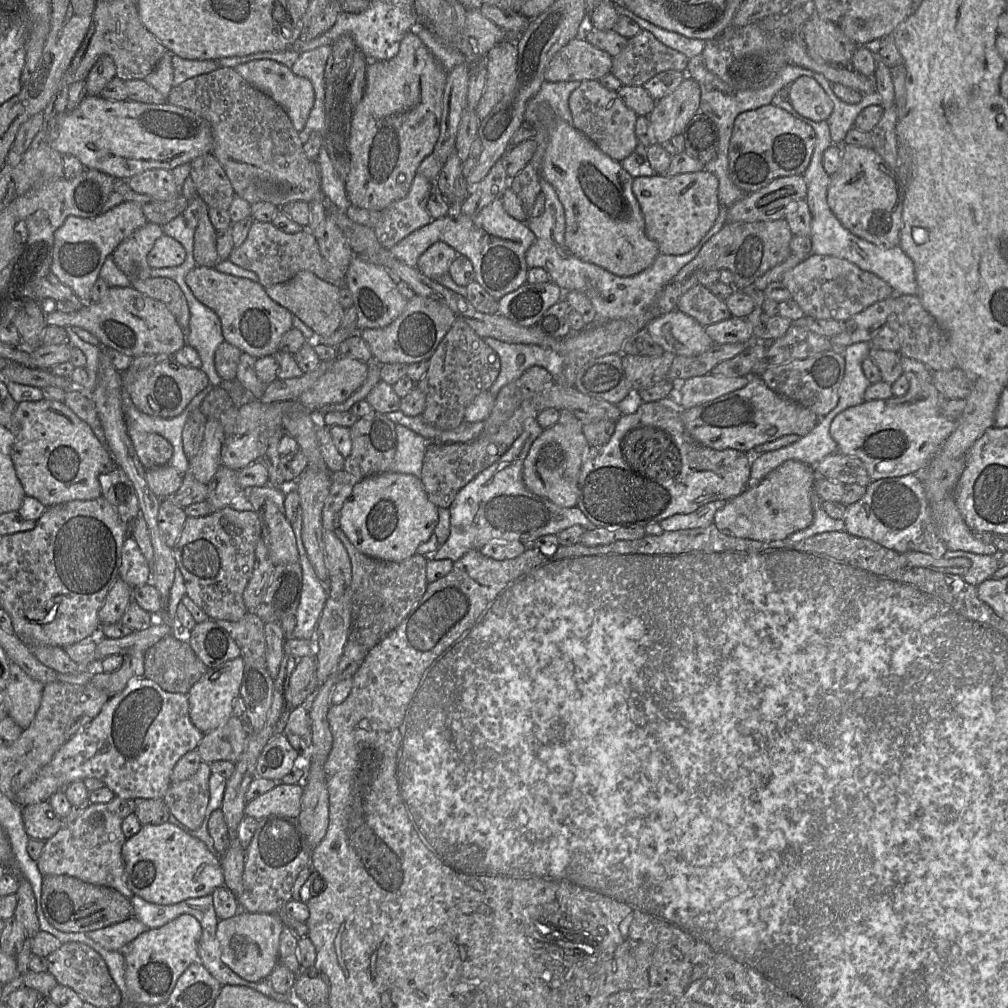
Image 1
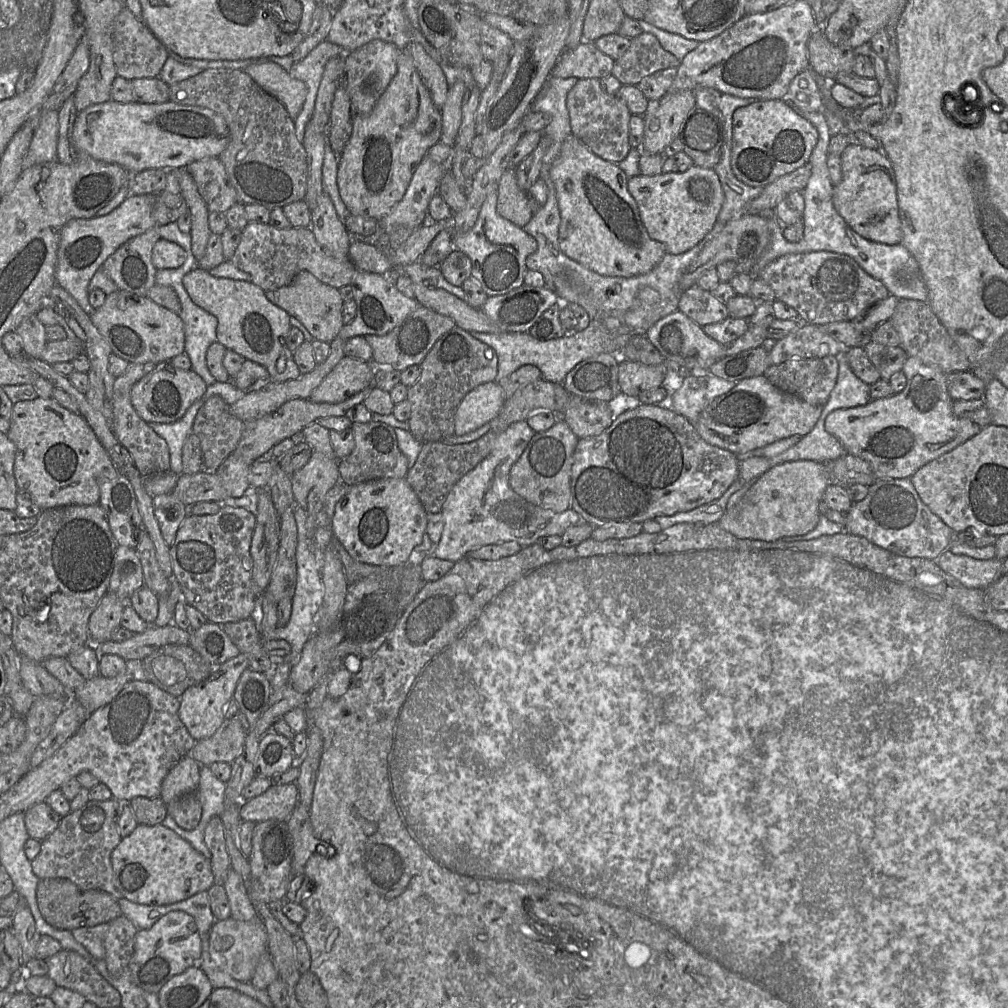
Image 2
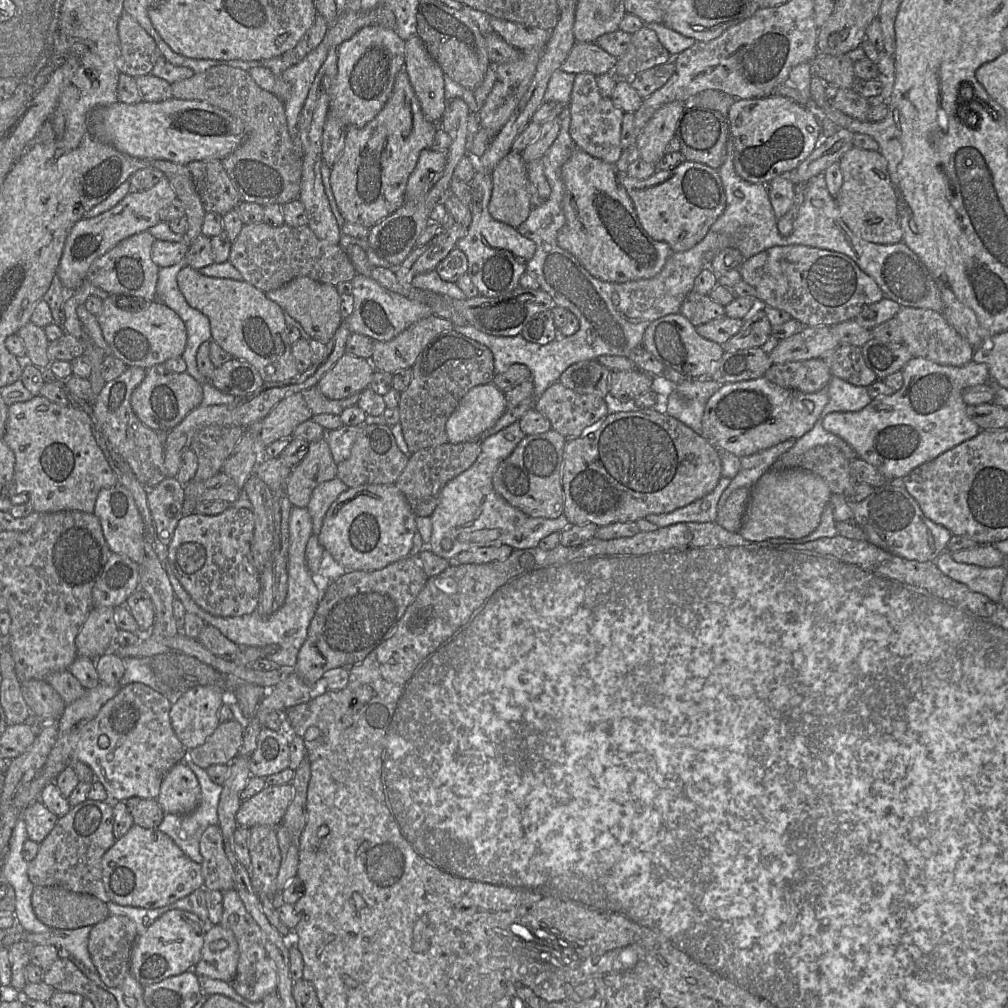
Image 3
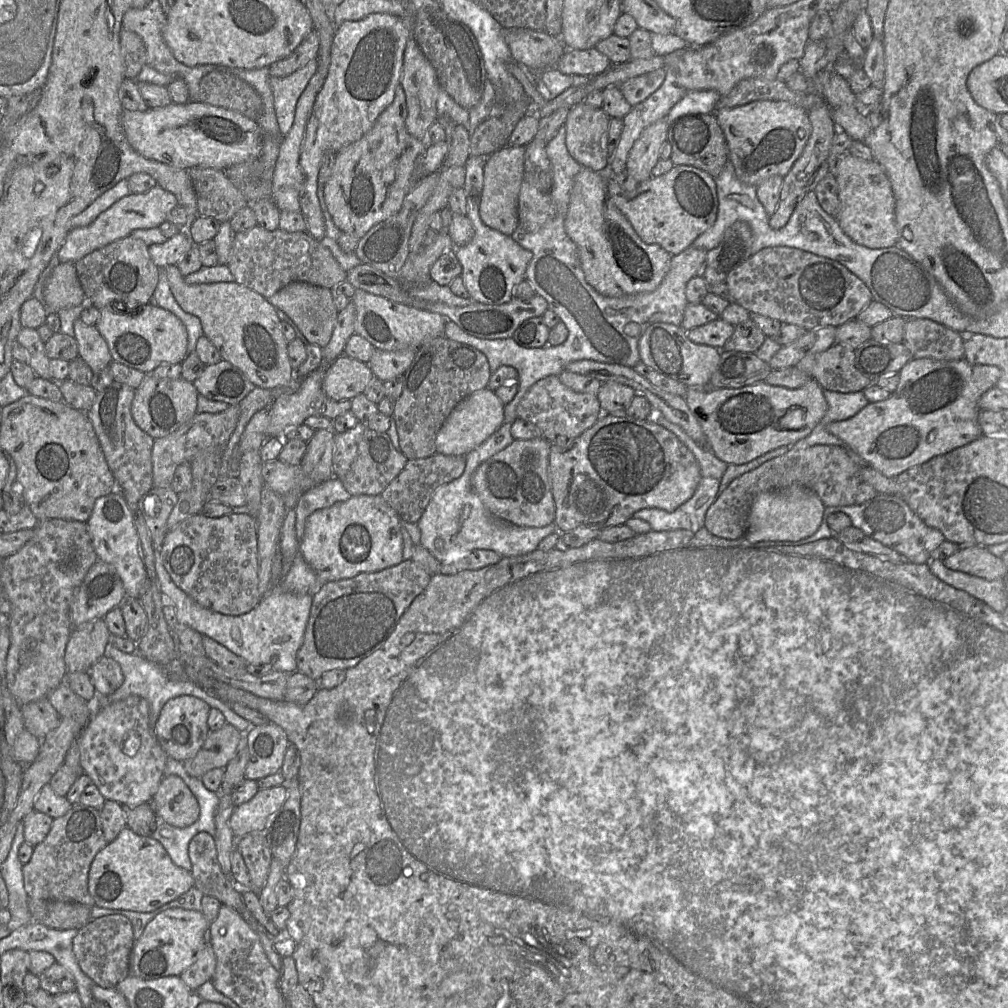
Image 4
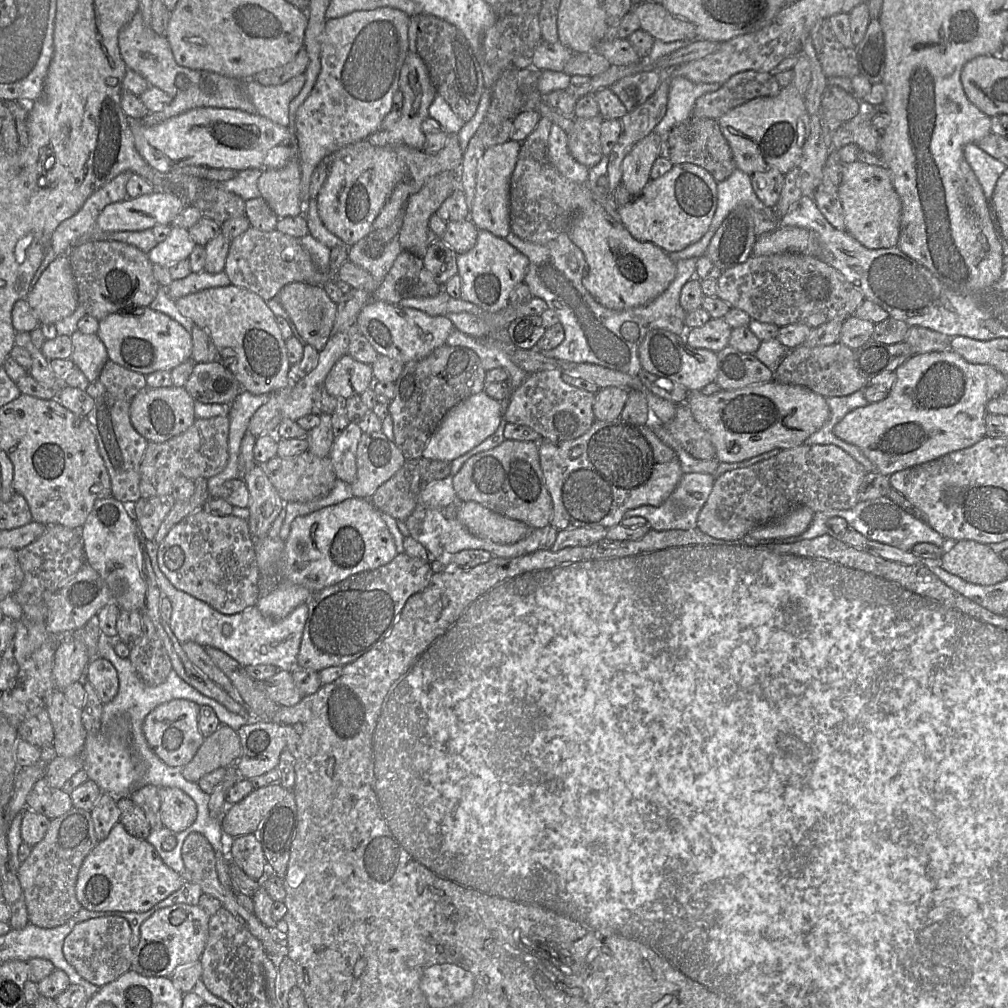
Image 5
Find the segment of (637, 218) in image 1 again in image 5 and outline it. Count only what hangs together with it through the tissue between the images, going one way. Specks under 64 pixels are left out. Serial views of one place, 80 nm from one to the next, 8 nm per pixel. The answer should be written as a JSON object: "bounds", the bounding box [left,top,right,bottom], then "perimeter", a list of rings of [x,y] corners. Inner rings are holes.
{"bounds":[567,198,676,310],"perimeter":[[[593,198],[590,206],[583,206],[574,213],[567,235],[585,258],[583,286],[596,302],[608,309],[624,310],[647,304],[662,294],[676,276],[676,263],[665,251],[652,243],[636,240],[621,221],[612,218]]]}

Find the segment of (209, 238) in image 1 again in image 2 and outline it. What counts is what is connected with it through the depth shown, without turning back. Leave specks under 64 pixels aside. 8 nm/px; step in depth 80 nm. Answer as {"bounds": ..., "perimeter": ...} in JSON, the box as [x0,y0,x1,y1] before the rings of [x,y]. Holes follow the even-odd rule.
{"bounds":[174,168,211,261],"perimeter":[[[186,168],[174,169],[180,186],[180,194],[187,204],[187,212],[191,216],[191,250],[198,261],[206,251],[208,239],[211,235],[208,224],[208,208],[198,192],[197,186]]]}

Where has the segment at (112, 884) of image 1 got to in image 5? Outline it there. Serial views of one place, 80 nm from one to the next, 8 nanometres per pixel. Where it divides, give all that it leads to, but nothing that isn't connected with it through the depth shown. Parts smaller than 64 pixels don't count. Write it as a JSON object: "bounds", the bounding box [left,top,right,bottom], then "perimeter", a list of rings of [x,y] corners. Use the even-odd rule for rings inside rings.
{"bounds":[17,807,98,928],"perimeter":[[[73,807],[50,821],[45,836],[32,846],[29,857],[17,871],[29,923],[41,928],[57,927],[82,909],[76,897],[77,876],[84,859],[98,842],[90,811]]]}

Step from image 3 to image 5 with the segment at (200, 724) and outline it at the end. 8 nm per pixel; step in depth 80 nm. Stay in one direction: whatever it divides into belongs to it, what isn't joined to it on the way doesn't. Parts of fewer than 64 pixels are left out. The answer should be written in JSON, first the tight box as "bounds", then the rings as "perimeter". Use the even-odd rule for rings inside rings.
{"bounds":[142,699,204,766],"perimeter":[[[173,699],[154,708],[143,722],[142,730],[152,751],[168,766],[189,763],[204,741],[198,728],[200,706],[187,699]]]}

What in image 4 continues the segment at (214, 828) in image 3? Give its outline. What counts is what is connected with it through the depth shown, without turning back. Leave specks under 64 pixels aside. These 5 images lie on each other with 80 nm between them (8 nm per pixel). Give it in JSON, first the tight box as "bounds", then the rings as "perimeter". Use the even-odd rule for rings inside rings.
{"bounds":[188,831,271,935],"perimeter":[[[204,831],[197,833],[189,842],[188,855],[195,886],[204,895],[213,896],[236,910],[258,935],[271,934],[244,907],[241,890],[222,872],[213,836]]]}

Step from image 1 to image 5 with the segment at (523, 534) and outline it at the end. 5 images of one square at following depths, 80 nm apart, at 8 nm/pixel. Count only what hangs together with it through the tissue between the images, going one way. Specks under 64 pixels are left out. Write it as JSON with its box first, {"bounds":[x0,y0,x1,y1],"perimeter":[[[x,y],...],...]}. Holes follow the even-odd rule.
{"bounds":[405,415,550,559],"perimeter":[[[501,415],[501,421],[499,424],[498,429],[495,431],[494,434],[489,436],[486,440],[482,443],[474,447],[472,450],[468,451],[464,455],[454,459],[450,462],[451,465],[451,472],[450,475],[444,479],[434,480],[429,482],[420,492],[416,507],[413,513],[405,520],[405,524],[409,530],[409,535],[415,539],[417,542],[422,544],[428,551],[432,559],[436,559],[443,554],[449,553],[457,553],[462,550],[469,550],[469,549],[479,549],[479,550],[486,550],[492,554],[493,557],[498,558],[509,558],[509,557],[518,557],[523,556],[526,554],[533,553],[539,549],[542,549],[542,545],[544,544],[546,534],[550,527],[538,528],[533,529],[525,538],[511,544],[499,544],[495,543],[489,539],[484,539],[477,537],[469,532],[469,530],[457,519],[456,517],[456,510],[458,504],[460,502],[467,502],[467,501],[460,501],[456,495],[456,492],[453,488],[453,476],[460,470],[463,464],[475,454],[491,450],[497,446],[499,446],[502,442],[505,441],[503,431],[506,426],[507,422],[504,418],[504,415]]]}

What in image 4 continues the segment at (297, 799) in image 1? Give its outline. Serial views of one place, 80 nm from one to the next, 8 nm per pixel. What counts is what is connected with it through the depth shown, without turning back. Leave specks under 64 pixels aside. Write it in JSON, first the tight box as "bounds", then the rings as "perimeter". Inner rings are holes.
{"bounds":[229,784,286,838],"perimeter":[[[281,784],[259,789],[251,799],[235,806],[229,820],[235,838],[250,832],[261,832],[267,818],[282,806],[286,797],[286,785]]]}

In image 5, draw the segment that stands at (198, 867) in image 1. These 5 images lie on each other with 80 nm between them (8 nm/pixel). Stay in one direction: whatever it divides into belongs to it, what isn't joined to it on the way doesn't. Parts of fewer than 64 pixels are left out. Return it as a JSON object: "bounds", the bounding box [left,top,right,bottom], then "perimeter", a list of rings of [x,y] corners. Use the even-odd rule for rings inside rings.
{"bounds":[76,822,186,913],"perimeter":[[[118,822],[84,859],[76,882],[76,897],[90,911],[143,913],[177,891],[186,881],[168,867],[146,839],[130,835]]]}

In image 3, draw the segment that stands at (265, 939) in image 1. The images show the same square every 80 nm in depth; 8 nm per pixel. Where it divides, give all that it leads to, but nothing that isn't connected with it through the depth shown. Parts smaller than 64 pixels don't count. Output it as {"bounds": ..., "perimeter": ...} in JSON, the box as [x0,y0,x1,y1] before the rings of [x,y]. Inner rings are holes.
{"bounds":[193,923,238,983],"perimeter":[[[218,923],[206,933],[201,958],[193,971],[199,977],[231,983],[237,973],[238,960],[238,942],[234,933]]]}

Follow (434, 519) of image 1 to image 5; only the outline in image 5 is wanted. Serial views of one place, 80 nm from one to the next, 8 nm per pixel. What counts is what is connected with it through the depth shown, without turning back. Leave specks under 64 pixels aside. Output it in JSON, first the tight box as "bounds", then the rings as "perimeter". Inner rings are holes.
{"bounds":[259,496,397,596],"perimeter":[[[354,496],[294,519],[275,575],[259,578],[260,596],[268,595],[281,582],[302,585],[316,593],[351,575],[383,566],[397,554],[381,512],[370,499]]]}

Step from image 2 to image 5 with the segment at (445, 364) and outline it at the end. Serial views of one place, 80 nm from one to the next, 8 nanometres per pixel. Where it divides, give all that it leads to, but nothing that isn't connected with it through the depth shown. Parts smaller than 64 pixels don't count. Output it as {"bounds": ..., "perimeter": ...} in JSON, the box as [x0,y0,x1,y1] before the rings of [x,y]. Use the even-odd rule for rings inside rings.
{"bounds":[389,344,486,460],"perimeter":[[[443,344],[428,356],[405,364],[395,383],[395,396],[389,403],[394,443],[406,460],[421,458],[429,439],[449,410],[468,397],[484,391],[486,372],[471,349]]]}

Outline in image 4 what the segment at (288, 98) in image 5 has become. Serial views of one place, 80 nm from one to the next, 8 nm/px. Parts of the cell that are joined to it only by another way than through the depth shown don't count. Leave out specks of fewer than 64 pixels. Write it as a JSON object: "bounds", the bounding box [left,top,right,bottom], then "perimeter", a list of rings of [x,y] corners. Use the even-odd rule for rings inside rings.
{"bounds":[269,59,318,135],"perimeter":[[[313,59],[304,67],[285,77],[269,78],[269,85],[273,93],[274,109],[282,135],[291,129],[296,104],[318,68],[318,59]]]}

